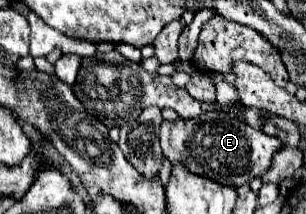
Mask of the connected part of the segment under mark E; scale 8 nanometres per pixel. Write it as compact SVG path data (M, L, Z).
M205 111L193 119L163 121L159 137L163 155L171 163L181 163L195 175L219 181L221 185L231 185L235 189L249 183L253 177L263 175L265 169L269 169L271 155L283 147L279 139L273 139L259 129L251 129L221 111Z

